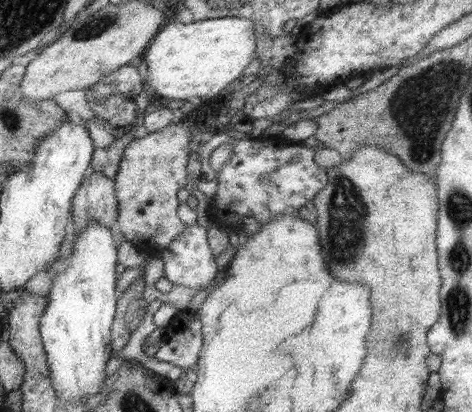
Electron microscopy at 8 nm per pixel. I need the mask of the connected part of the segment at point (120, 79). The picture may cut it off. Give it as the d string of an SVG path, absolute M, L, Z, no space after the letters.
M130 64L105 74L97 84L87 90L93 91L97 99L105 99L115 93L121 93L127 99L134 99L143 91L145 85L145 77L139 73L135 64Z

